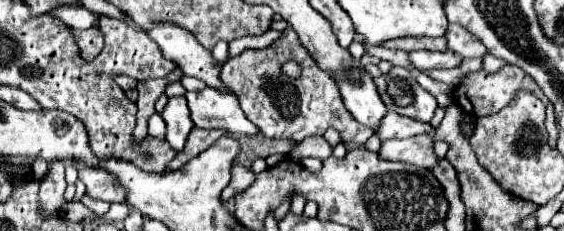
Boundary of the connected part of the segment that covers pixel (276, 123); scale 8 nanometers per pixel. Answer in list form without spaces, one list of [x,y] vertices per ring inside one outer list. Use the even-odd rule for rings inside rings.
[[[291,27],[285,29],[281,39],[277,39],[273,47],[249,49],[239,57],[227,61],[223,65],[223,85],[239,97],[241,109],[245,111],[247,119],[269,139],[275,137],[303,141],[309,135],[323,135],[329,127],[337,129],[345,143],[353,141],[357,145],[365,145],[365,141],[373,135],[369,127],[357,123],[353,115],[349,115],[341,101],[337,85],[325,71],[319,69],[319,65],[301,45],[297,33]],[[291,59],[295,59],[303,69],[299,79],[289,79],[281,73],[281,65]]]

